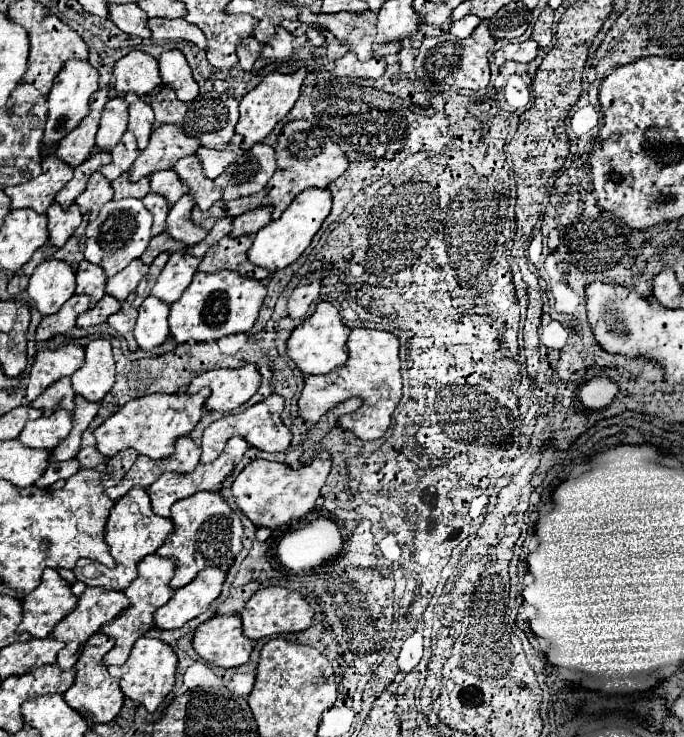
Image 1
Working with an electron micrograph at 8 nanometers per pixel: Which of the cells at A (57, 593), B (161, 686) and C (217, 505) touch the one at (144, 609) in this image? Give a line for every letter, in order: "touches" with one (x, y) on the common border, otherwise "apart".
A: apart
B: touches (130, 652)
C: touches (174, 568)

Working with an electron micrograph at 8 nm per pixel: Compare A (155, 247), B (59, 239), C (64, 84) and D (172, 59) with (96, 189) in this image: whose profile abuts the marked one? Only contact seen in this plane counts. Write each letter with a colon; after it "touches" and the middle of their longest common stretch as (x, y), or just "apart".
A: apart
B: touches (78, 207)
C: apart
D: apart

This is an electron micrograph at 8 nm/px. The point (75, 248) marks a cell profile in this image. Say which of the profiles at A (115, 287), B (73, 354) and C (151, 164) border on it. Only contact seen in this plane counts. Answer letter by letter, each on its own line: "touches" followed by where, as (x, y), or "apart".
A: apart
B: apart
C: apart

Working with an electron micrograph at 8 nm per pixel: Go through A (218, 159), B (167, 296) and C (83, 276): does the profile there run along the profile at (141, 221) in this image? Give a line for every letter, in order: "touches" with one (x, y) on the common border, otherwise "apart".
A: apart
B: apart
C: touches (98, 266)

